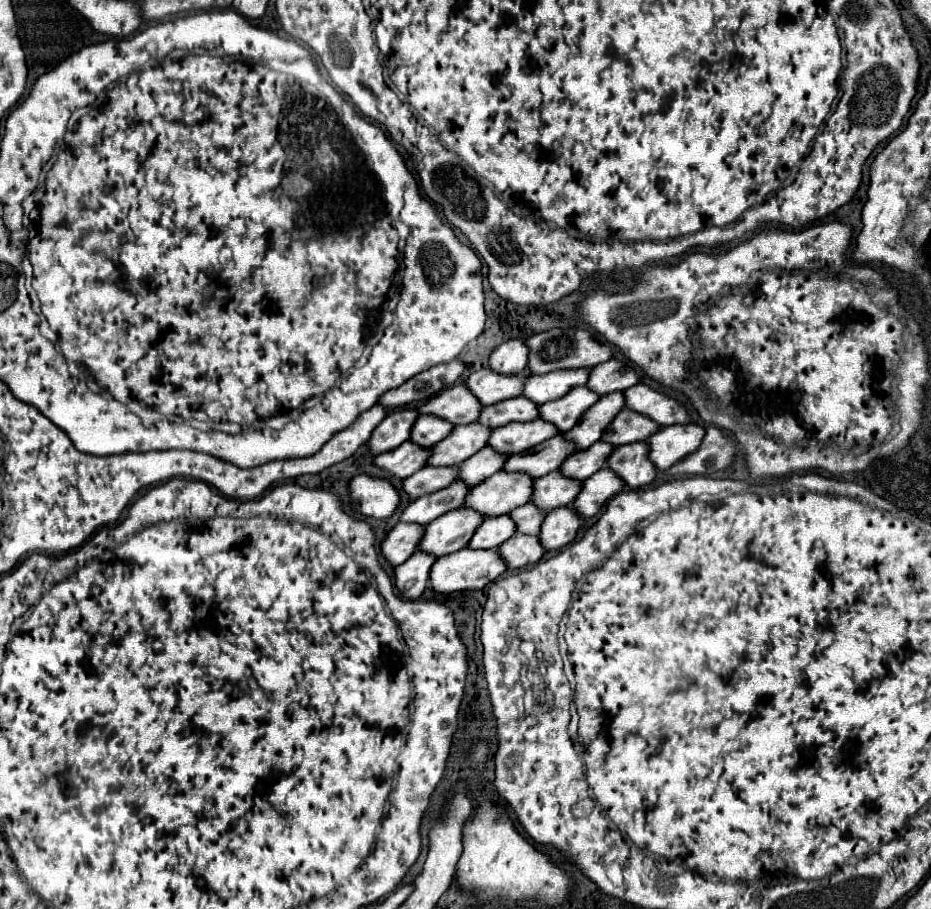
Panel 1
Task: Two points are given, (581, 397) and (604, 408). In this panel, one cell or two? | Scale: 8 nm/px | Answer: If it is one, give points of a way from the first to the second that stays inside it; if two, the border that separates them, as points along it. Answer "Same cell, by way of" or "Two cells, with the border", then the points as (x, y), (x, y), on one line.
Two cells, with the border (560, 434), (571, 430), (578, 423), (582, 414), (585, 414), (586, 410), (589, 410), (590, 406), (593, 406), (601, 397)

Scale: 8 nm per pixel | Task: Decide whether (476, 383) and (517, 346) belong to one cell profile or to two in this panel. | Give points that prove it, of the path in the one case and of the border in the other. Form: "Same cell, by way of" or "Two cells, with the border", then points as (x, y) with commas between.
Two cells, with the border (489, 367), (495, 373), (503, 374), (504, 376), (521, 374), (527, 367)

